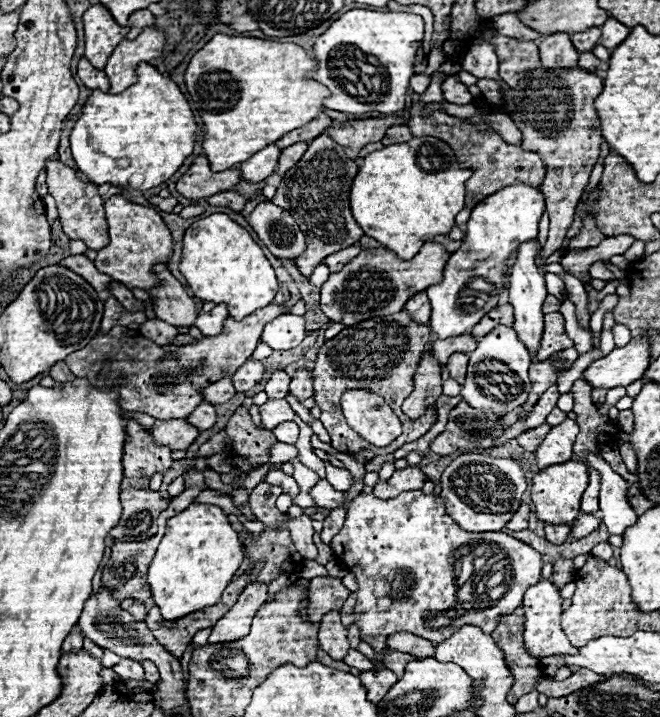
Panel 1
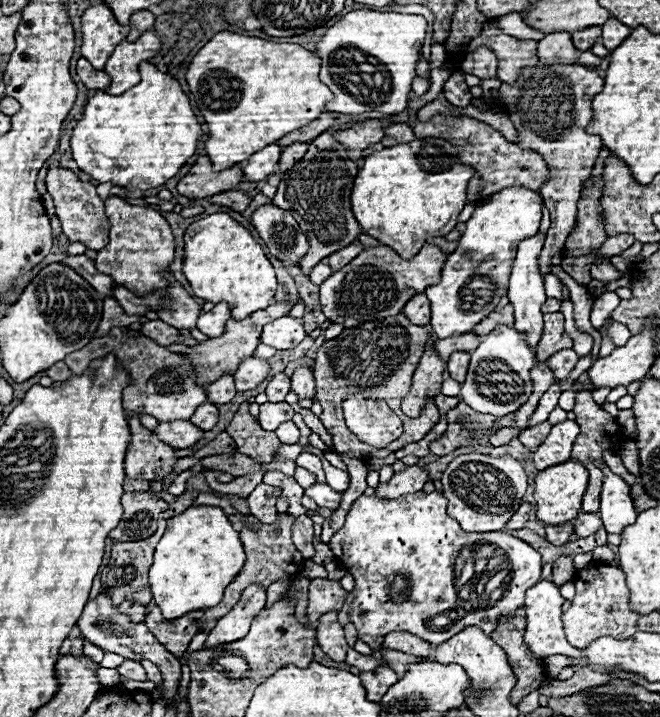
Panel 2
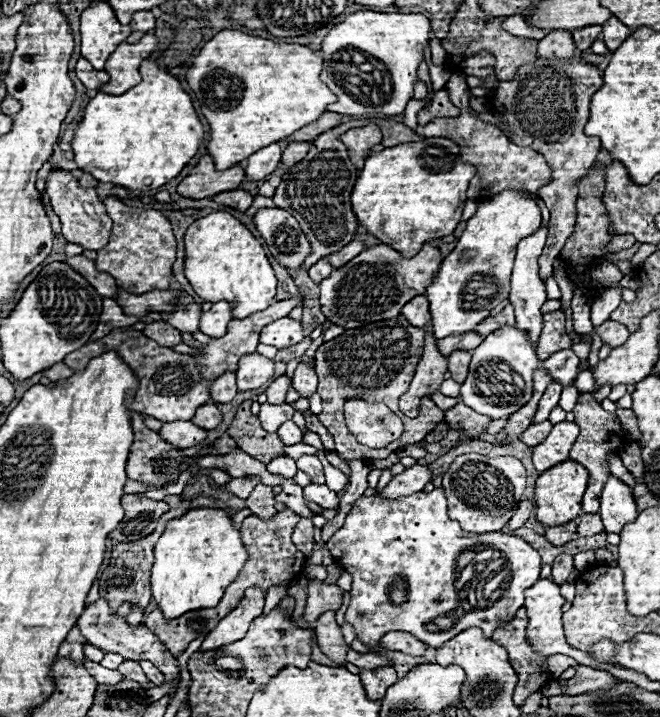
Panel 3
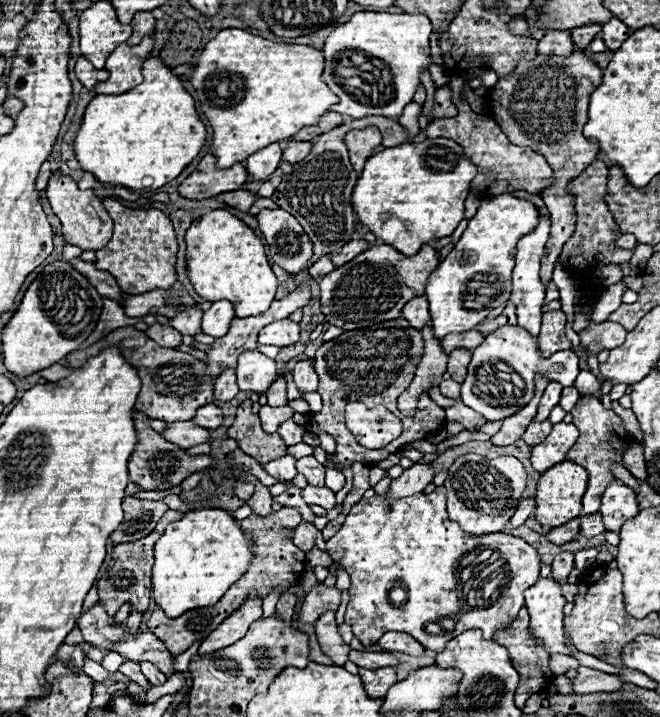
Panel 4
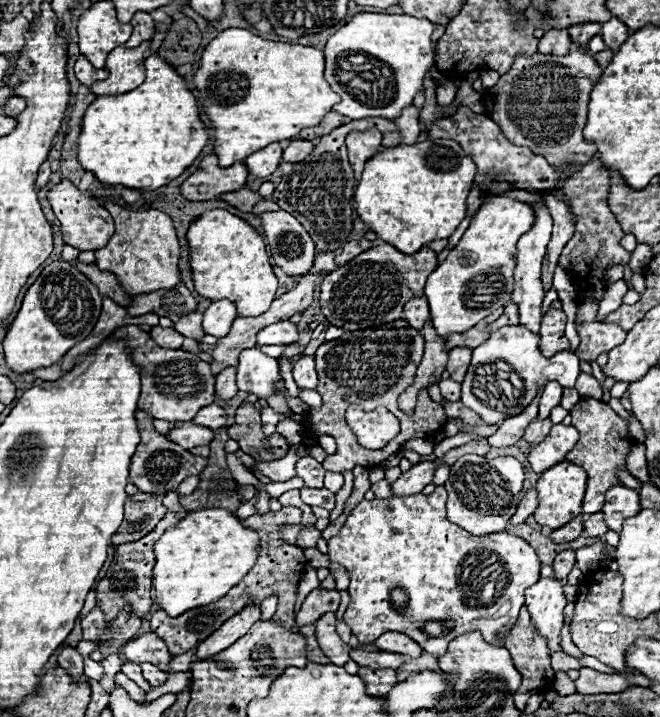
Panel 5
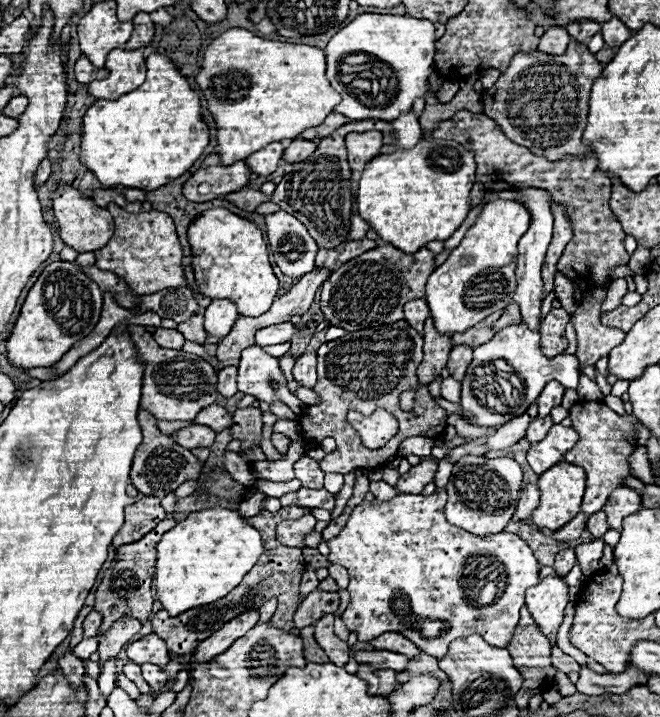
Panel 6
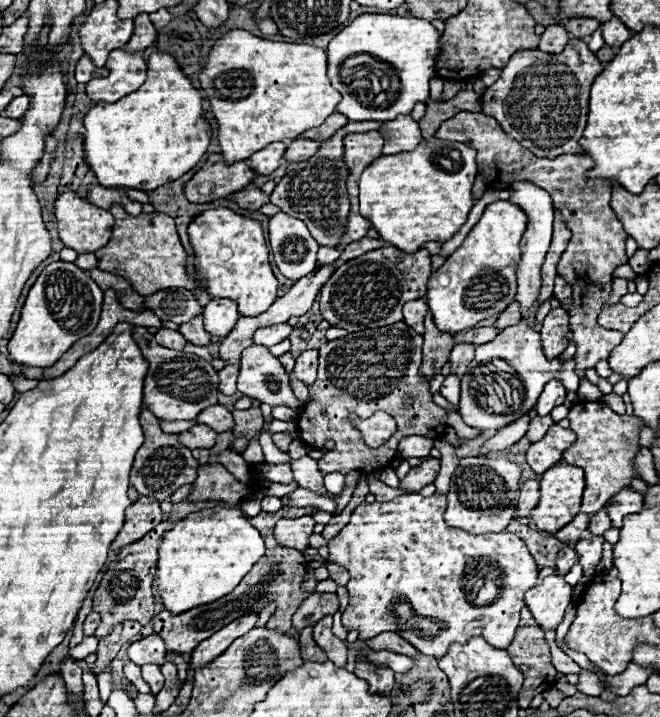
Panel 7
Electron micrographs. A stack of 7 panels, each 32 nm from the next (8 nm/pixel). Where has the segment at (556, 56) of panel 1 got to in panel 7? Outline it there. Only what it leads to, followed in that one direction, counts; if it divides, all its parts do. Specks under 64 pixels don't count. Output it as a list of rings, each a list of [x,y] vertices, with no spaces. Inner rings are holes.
[[[552,24],[552,26],[548,26],[546,32],[540,36],[538,50],[558,54],[558,52],[564,50],[564,46],[566,46],[568,40],[570,40],[570,38],[568,38],[568,32],[564,30],[564,26],[560,26],[560,24]]]

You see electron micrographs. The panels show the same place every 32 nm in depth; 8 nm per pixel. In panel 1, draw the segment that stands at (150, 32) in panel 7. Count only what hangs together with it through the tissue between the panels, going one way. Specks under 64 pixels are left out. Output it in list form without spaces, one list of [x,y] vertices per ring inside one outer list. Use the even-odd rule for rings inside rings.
[[[138,10],[138,12],[134,12],[132,16],[130,16],[130,20],[128,20],[128,26],[130,26],[130,32],[128,32],[128,40],[132,40],[132,38],[136,38],[144,28],[148,28],[148,26],[154,26],[154,14],[150,12],[150,10]]]

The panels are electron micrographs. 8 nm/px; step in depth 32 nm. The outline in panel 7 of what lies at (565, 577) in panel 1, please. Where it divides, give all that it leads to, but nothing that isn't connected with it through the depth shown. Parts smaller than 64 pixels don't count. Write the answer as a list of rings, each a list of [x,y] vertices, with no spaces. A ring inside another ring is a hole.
[[[564,546],[564,548],[558,552],[558,558],[556,558],[556,570],[558,570],[558,574],[566,574],[576,562],[578,562],[576,552],[574,552],[570,546]]]

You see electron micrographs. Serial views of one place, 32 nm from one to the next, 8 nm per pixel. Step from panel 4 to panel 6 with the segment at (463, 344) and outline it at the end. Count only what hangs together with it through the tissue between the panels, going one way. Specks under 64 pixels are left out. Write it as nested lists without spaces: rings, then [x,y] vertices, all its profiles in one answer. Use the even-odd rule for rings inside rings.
[[[470,328],[462,334],[452,334],[452,344],[468,344],[468,346],[480,346],[482,342],[488,342],[490,338],[494,336],[494,330],[492,328]]]

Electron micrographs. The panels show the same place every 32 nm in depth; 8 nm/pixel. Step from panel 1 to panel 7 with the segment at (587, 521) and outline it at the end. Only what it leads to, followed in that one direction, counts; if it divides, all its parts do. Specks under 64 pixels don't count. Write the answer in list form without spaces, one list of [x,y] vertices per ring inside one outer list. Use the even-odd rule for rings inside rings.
[[[602,508],[598,514],[594,514],[594,516],[590,518],[590,534],[602,536],[608,528],[612,528],[610,518],[608,518],[608,508]]]

